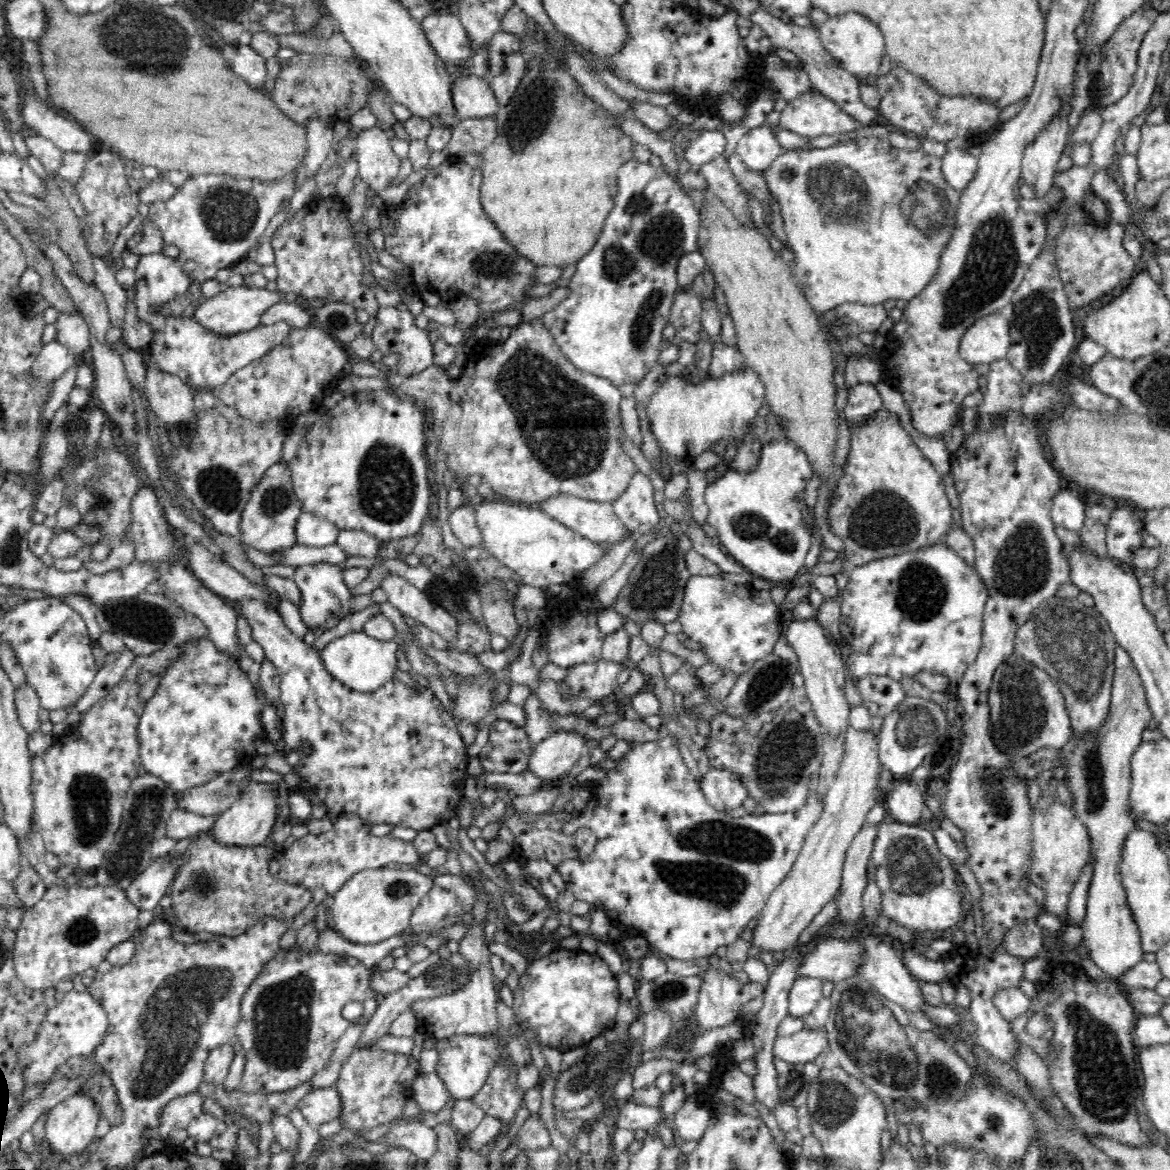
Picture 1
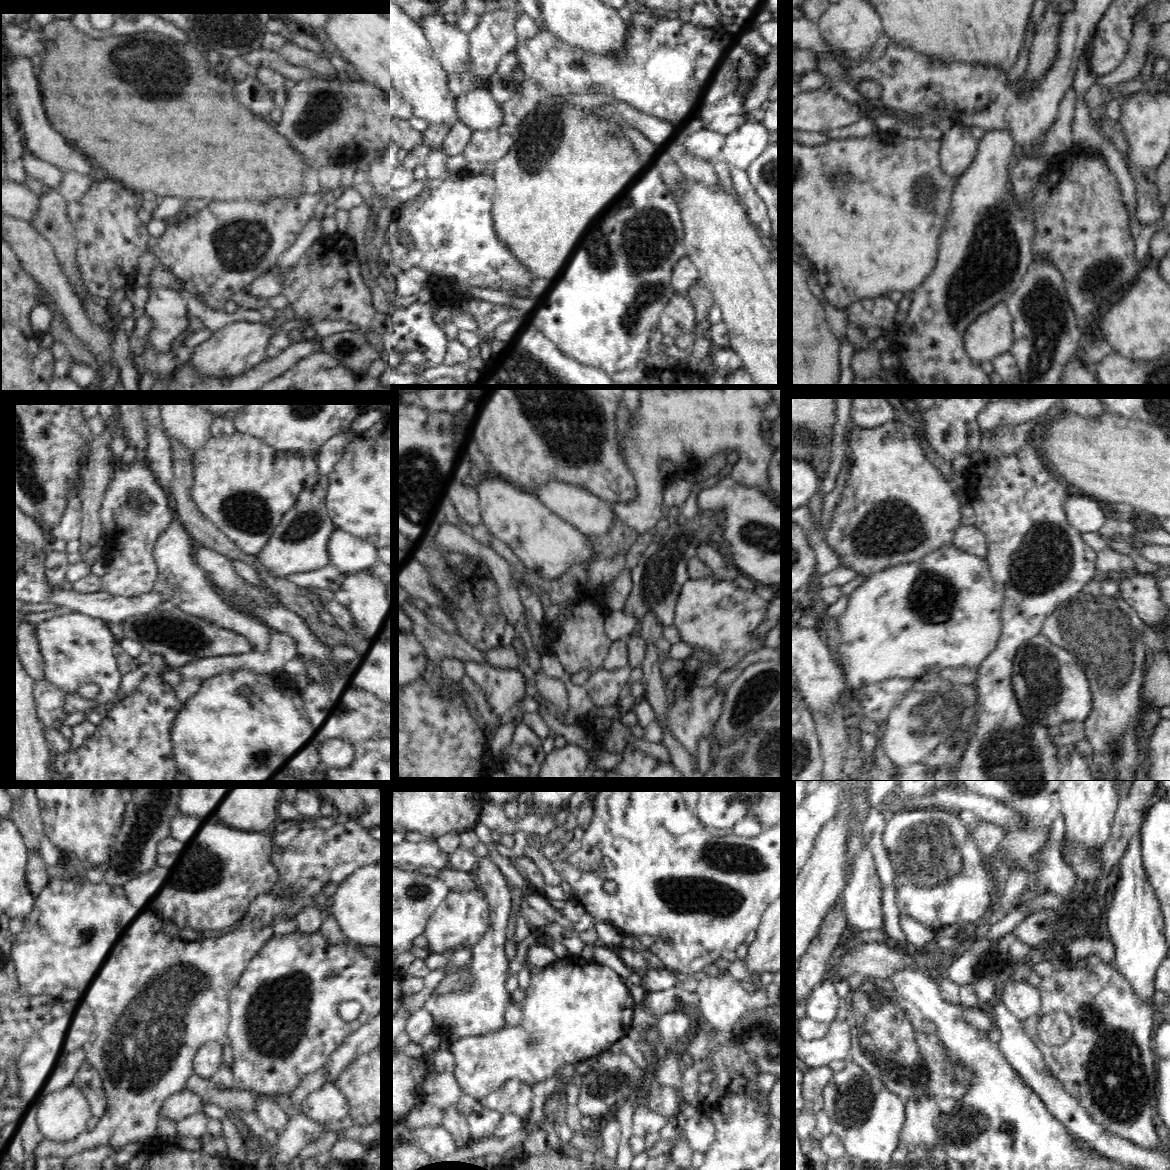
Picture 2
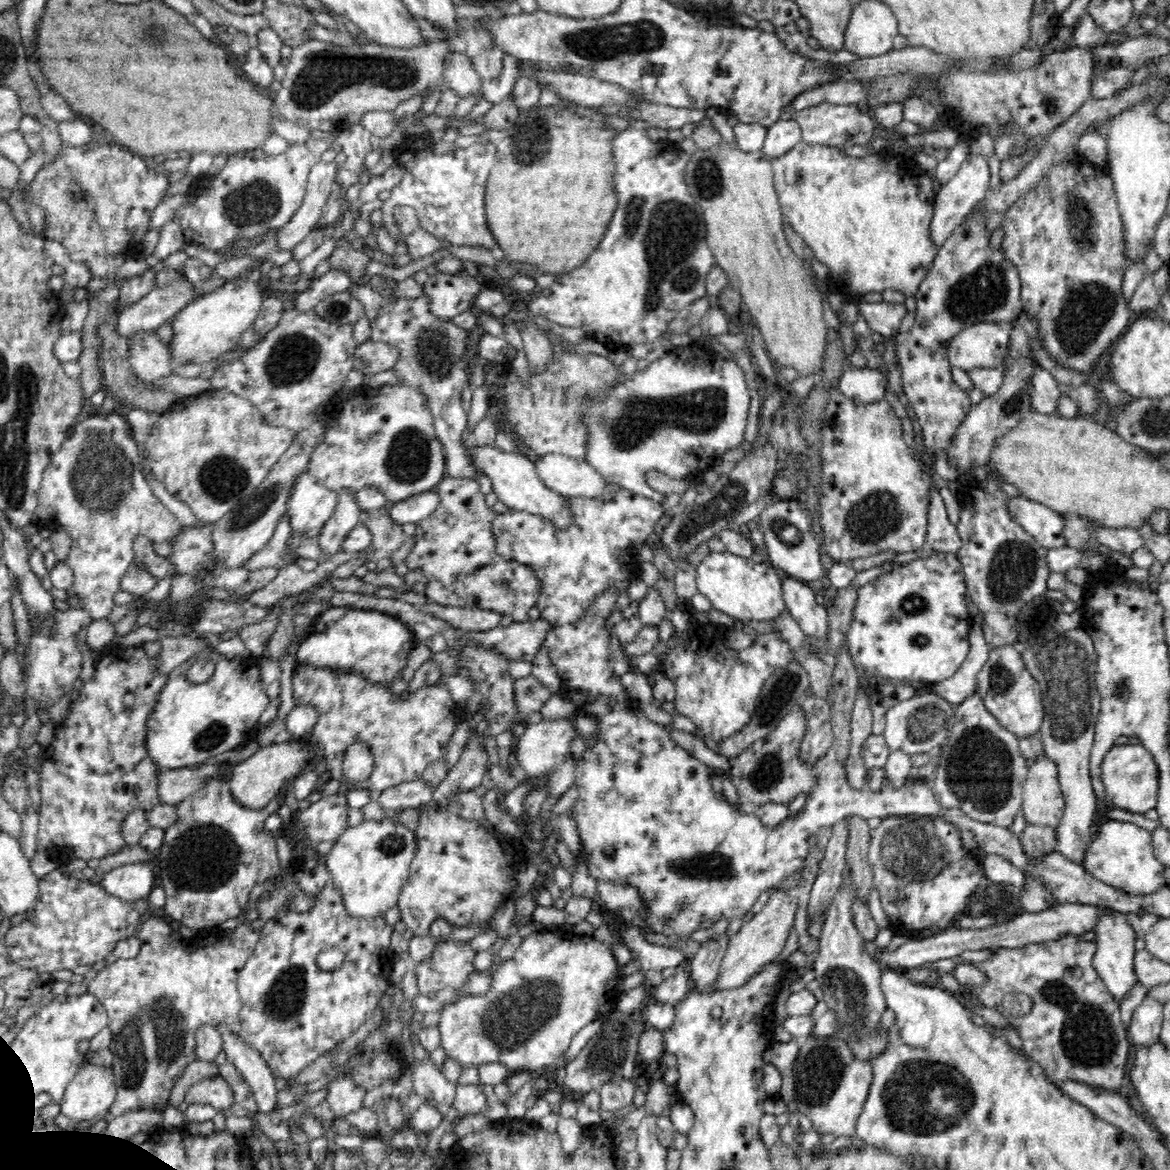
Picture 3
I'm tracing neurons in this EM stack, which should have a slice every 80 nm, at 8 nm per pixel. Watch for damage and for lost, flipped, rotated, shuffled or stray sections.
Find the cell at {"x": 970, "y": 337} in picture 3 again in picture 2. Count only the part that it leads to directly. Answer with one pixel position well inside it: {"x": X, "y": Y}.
{"x": 992, "y": 333}

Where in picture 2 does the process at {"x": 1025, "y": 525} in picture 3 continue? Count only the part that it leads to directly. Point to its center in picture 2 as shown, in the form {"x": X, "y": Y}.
{"x": 1086, "y": 517}

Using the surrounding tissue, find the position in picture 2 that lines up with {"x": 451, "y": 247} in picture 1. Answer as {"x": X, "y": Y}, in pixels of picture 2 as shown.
{"x": 464, "y": 257}

